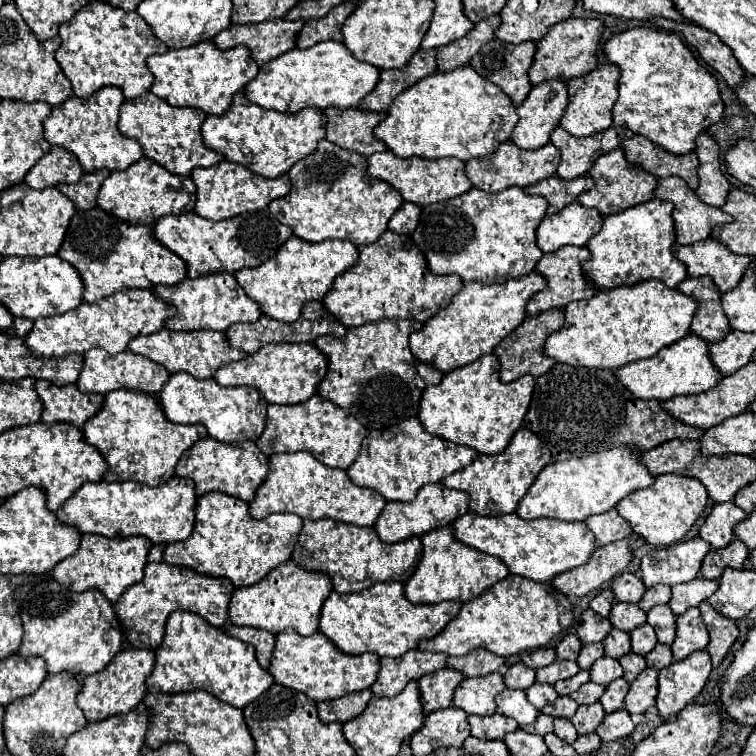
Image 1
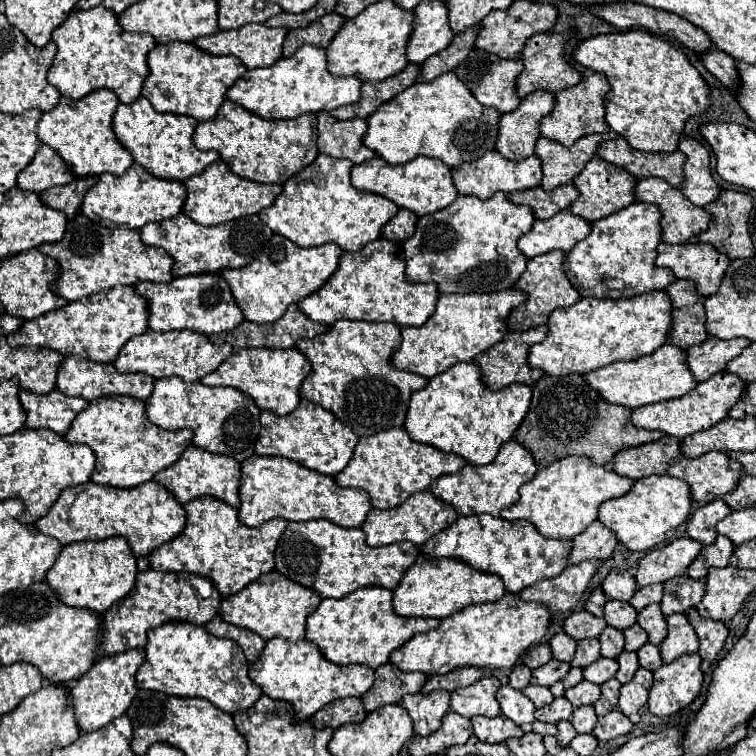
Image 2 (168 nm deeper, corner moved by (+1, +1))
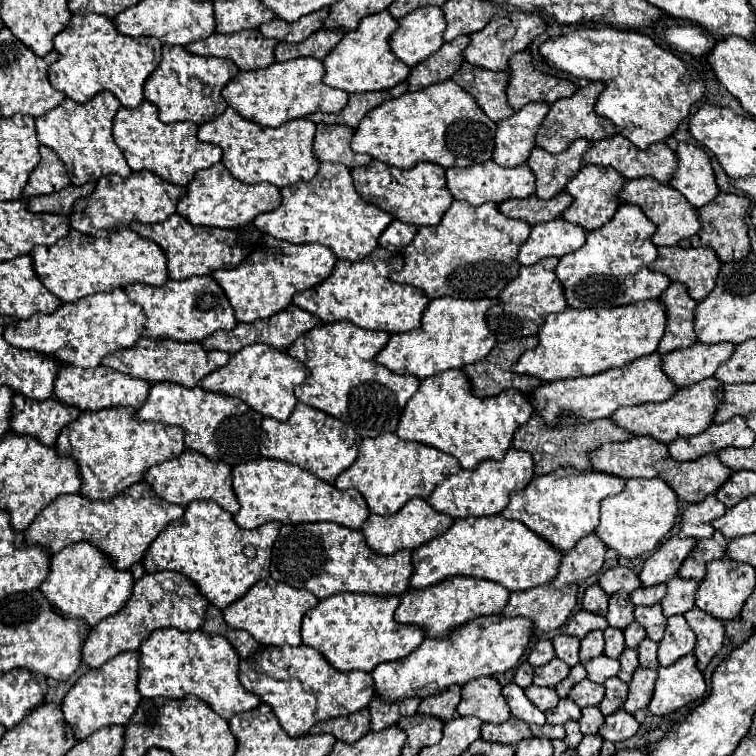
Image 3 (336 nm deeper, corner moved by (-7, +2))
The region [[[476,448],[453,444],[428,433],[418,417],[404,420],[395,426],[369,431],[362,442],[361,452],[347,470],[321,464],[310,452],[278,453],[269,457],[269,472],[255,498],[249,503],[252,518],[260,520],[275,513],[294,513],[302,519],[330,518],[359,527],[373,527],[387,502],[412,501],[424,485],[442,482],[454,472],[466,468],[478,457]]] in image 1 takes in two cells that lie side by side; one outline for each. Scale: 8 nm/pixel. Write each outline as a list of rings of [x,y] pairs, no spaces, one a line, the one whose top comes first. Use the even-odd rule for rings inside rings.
[[[418,417],[395,426],[369,431],[356,461],[347,469],[352,483],[380,492],[387,502],[412,501],[424,485],[442,482],[478,457],[476,448],[453,444],[428,433]]]
[[[301,451],[295,453],[278,453],[269,457],[269,472],[260,488],[256,490],[255,498],[249,503],[249,513],[252,518],[260,520],[275,513],[294,513],[302,519],[330,518],[340,522],[346,522],[359,527],[373,527],[376,519],[386,506],[386,498],[372,490],[352,483],[347,470],[330,468],[321,464],[310,452]]]

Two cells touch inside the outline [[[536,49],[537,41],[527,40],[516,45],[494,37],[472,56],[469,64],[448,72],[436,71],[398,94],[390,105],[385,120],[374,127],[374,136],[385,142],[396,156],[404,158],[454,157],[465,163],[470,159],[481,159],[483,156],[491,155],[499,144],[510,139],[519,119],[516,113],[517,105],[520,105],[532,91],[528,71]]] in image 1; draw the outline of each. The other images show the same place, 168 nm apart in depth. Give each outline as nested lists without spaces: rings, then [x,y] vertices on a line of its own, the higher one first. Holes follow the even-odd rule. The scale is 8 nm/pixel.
[[[494,37],[494,39],[482,46],[475,56],[472,56],[469,64],[481,76],[485,76],[485,79],[500,87],[501,91],[505,92],[509,99],[512,99],[513,105],[520,105],[533,88],[528,71],[536,49],[537,41],[527,40],[527,42],[516,45],[505,43],[504,40]]]
[[[465,64],[448,72],[436,71],[398,94],[385,120],[374,127],[374,136],[385,142],[396,156],[426,159],[454,157],[465,163],[470,159],[491,155],[499,144],[510,139],[519,119],[516,108],[517,105],[513,105],[512,99],[500,87],[481,76],[470,64]]]

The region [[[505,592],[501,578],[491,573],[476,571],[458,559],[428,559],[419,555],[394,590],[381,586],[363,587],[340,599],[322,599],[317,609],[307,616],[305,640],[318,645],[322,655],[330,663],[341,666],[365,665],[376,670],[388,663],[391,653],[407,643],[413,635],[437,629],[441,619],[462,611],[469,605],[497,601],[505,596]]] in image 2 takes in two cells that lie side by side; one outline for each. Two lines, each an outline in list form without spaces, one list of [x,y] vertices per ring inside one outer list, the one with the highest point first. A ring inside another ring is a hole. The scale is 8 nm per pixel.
[[[418,556],[415,564],[407,569],[399,586],[392,590],[393,611],[401,617],[445,619],[469,605],[492,603],[505,596],[501,578],[491,573],[476,571],[458,559],[428,559]]]
[[[381,586],[356,589],[353,593],[340,599],[322,599],[313,613],[307,616],[305,640],[318,645],[322,655],[335,665],[365,665],[376,670],[388,663],[391,653],[402,647],[413,635],[427,633],[439,627],[440,620],[425,617],[401,617],[393,611],[393,593]]]

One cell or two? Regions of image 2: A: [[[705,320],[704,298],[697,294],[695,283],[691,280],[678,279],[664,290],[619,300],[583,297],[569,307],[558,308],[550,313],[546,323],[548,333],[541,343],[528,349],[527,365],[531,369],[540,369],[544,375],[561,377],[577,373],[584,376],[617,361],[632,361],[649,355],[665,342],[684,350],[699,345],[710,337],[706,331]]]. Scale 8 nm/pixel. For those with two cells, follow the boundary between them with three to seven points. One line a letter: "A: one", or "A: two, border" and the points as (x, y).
A: two, border (664, 289), (671, 303), (671, 323), (666, 334), (667, 341)

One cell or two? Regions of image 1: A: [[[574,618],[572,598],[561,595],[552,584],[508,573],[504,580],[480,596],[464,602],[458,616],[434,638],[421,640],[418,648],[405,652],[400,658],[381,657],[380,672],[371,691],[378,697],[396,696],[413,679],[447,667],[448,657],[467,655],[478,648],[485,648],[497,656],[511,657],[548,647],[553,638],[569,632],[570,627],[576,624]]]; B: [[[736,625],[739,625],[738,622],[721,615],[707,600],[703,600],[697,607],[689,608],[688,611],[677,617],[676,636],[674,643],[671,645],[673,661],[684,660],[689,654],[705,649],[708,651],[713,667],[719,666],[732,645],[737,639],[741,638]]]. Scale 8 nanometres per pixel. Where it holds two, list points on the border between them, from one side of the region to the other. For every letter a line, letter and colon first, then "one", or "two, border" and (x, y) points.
A: two, border (417, 648), (435, 652), (441, 651), (449, 656)
B: two, border (697, 606), (700, 618), (708, 632), (708, 643), (704, 648)

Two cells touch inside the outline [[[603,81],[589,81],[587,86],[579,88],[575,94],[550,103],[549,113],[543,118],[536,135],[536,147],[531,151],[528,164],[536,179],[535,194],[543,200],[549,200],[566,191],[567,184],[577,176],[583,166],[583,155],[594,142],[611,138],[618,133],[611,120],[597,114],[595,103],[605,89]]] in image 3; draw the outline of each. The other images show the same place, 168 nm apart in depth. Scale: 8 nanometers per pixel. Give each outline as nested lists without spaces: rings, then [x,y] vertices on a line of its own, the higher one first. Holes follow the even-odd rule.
[[[600,80],[589,81],[587,86],[578,87],[577,92],[572,96],[550,103],[549,113],[543,118],[537,131],[536,146],[547,149],[551,154],[560,154],[580,138],[587,138],[594,143],[603,140],[603,138],[611,138],[615,133],[618,133],[615,124],[611,120],[599,116],[595,108],[597,98],[605,89],[605,85]]]
[[[580,138],[560,154],[551,154],[547,149],[536,146],[526,161],[535,174],[534,193],[543,200],[549,200],[566,191],[567,184],[577,176],[583,166],[583,155],[591,145],[591,140]]]

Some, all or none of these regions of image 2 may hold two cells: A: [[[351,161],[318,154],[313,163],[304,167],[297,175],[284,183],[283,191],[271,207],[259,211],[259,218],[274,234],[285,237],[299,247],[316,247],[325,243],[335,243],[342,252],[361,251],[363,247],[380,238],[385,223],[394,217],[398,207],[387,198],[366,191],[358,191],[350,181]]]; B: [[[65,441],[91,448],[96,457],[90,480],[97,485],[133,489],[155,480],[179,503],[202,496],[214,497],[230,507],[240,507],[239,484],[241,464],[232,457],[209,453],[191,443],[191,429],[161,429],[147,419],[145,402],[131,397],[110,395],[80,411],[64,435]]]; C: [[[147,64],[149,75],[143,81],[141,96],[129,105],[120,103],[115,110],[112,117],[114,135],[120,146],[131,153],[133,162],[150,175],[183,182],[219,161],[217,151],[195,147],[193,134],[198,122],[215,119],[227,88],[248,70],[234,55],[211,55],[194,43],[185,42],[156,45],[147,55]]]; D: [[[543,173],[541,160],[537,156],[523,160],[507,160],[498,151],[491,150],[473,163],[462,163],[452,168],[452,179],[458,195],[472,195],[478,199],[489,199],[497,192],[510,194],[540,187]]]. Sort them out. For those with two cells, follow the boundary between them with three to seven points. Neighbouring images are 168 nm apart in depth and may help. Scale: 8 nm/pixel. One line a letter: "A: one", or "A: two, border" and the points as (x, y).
A: one
B: two, border (192, 444), (174, 462), (159, 470), (153, 476), (154, 479)
C: two, border (141, 96), (144, 96), (158, 112), (173, 112), (175, 114), (191, 116), (197, 122)
D: one

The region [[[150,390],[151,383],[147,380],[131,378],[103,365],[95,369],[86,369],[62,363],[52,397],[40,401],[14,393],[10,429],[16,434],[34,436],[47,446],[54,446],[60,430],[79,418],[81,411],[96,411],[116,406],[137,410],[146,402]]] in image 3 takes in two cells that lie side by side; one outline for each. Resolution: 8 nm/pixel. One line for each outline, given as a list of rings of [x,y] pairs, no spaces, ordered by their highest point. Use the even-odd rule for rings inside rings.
[[[62,363],[55,380],[53,397],[63,404],[75,405],[82,411],[96,411],[116,406],[126,406],[137,410],[146,402],[150,390],[151,383],[147,380],[131,378],[127,374],[116,372],[103,365],[95,369],[86,369]]]
[[[14,393],[10,429],[16,434],[34,436],[47,446],[54,446],[60,430],[79,418],[81,411],[53,396],[40,401]]]

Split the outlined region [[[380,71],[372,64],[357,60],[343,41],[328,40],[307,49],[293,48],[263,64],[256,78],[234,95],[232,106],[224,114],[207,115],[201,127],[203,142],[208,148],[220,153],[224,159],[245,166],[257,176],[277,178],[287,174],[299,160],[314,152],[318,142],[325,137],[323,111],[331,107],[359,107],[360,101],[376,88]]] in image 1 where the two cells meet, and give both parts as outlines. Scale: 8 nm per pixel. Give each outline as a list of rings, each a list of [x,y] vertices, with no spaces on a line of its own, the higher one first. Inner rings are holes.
[[[328,40],[307,49],[293,48],[263,64],[256,78],[246,85],[245,92],[250,102],[285,114],[310,106],[323,111],[331,107],[359,107],[360,101],[376,88],[380,71],[372,64],[357,60],[343,41]]]
[[[241,89],[234,95],[232,106],[224,114],[207,115],[201,135],[204,144],[220,153],[224,159],[245,166],[257,176],[277,178],[287,174],[299,160],[316,150],[318,142],[325,137],[325,116],[323,110],[314,106],[294,114],[267,110],[250,102],[245,89]]]

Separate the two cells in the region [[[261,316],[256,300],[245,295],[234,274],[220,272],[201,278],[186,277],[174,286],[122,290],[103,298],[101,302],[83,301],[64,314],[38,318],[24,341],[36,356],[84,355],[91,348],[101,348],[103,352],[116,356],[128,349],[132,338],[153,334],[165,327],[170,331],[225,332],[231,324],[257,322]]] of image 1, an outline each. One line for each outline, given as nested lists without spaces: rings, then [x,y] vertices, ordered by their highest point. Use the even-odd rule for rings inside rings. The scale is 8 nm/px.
[[[220,272],[208,274],[201,278],[186,277],[174,286],[158,285],[153,288],[158,298],[164,303],[172,304],[177,309],[176,316],[165,321],[170,331],[212,330],[225,332],[231,324],[257,322],[262,312],[256,300],[249,299],[245,291],[237,284],[234,274]]]
[[[127,289],[115,292],[101,302],[83,301],[64,314],[38,318],[24,341],[36,356],[84,355],[91,348],[101,348],[103,352],[116,356],[128,349],[132,338],[159,332],[165,328],[165,321],[176,314],[177,309],[172,304],[164,303],[153,289]]]

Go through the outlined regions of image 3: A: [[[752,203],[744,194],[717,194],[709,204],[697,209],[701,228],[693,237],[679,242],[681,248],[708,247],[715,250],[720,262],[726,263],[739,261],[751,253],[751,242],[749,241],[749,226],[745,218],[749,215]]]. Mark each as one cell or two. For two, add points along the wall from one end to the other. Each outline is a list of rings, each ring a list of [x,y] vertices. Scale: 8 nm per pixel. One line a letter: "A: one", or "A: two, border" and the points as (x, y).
A: one

